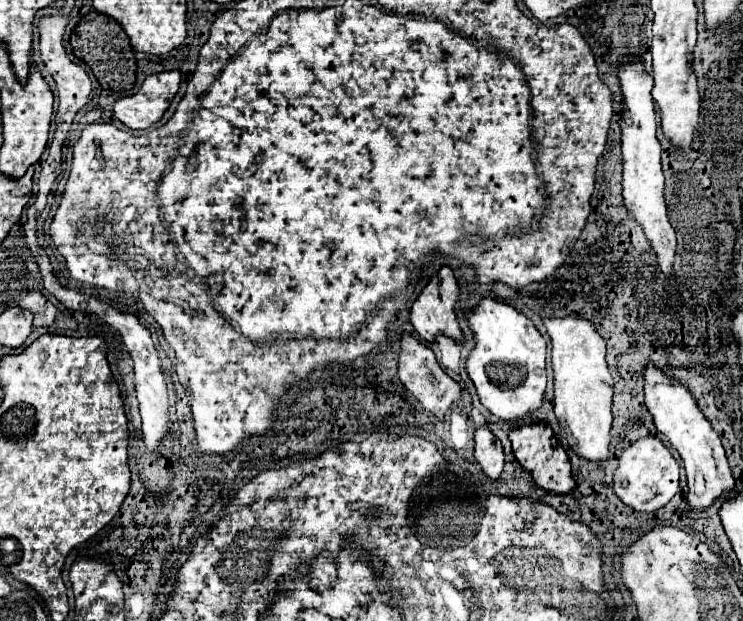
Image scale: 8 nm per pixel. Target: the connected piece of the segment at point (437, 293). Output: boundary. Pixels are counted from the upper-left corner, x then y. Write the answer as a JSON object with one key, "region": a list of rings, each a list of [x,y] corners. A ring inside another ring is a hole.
{"region":[[[444,266],[440,270],[438,276],[434,276],[428,286],[422,290],[422,294],[416,298],[416,302],[412,304],[412,310],[410,310],[410,322],[414,326],[414,330],[420,334],[420,338],[424,338],[426,342],[436,342],[438,334],[444,334],[456,342],[462,342],[464,340],[464,334],[460,330],[460,324],[458,324],[458,318],[456,318],[456,304],[460,300],[460,288],[450,272],[448,266]]]}

